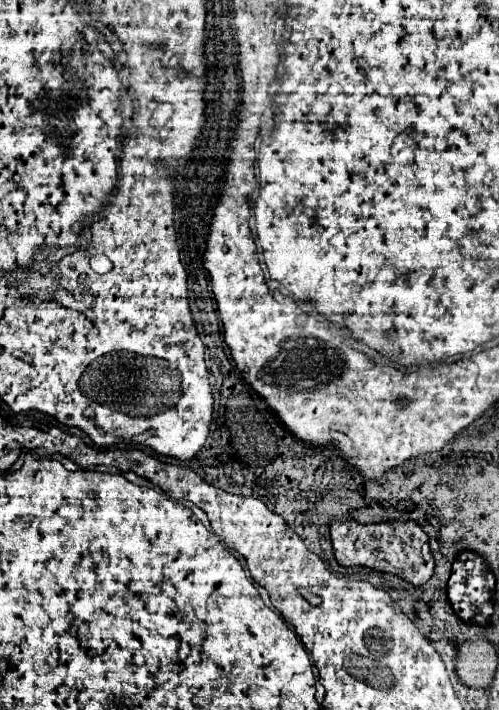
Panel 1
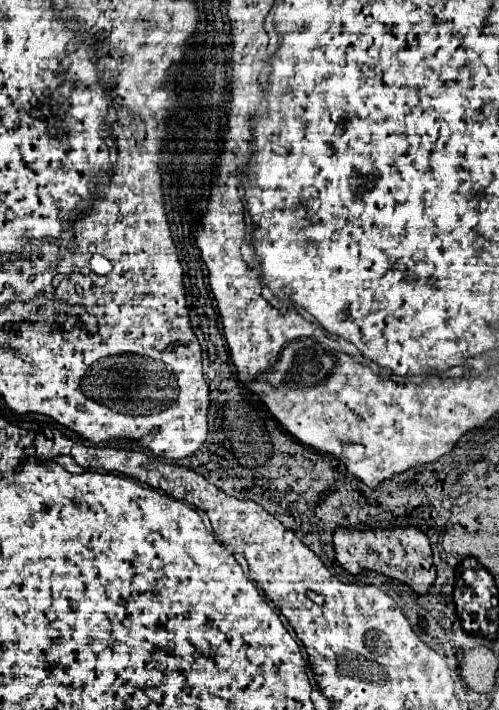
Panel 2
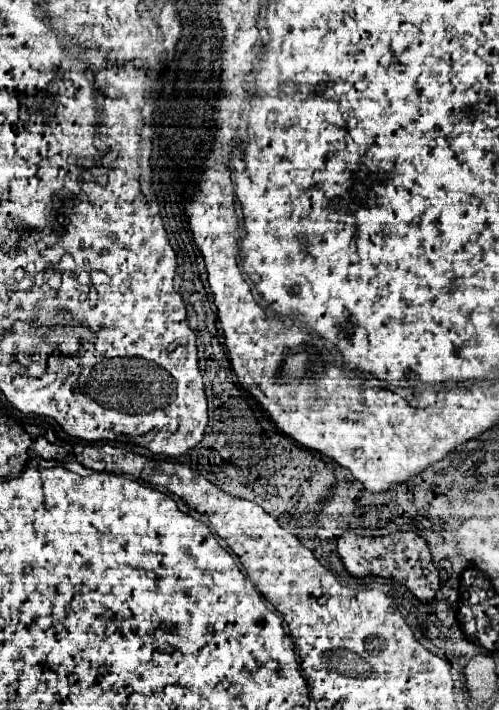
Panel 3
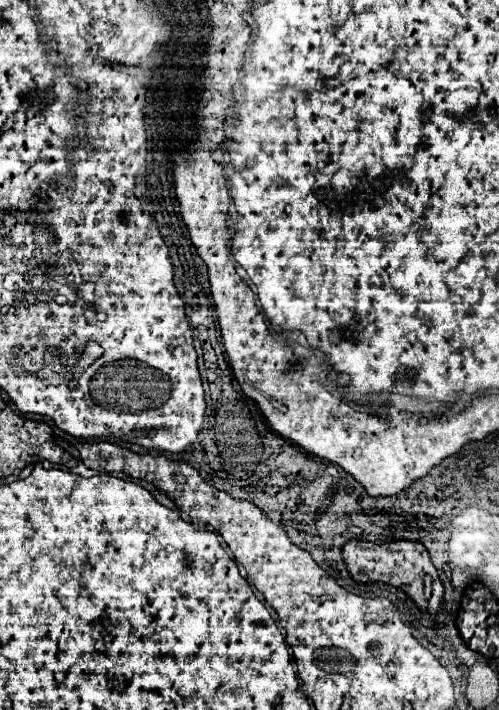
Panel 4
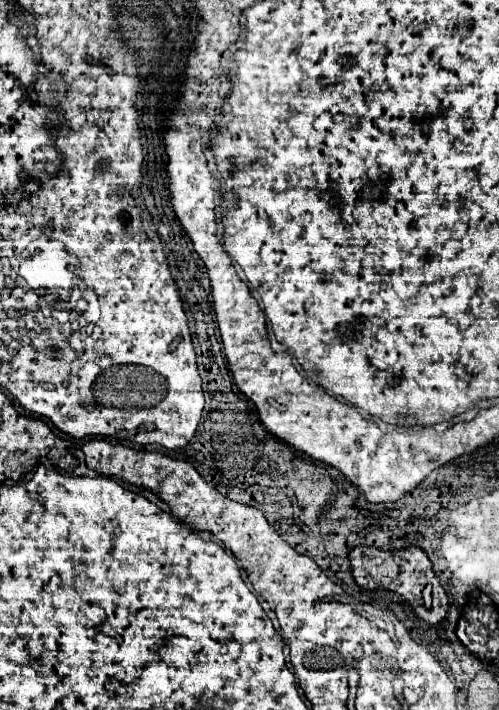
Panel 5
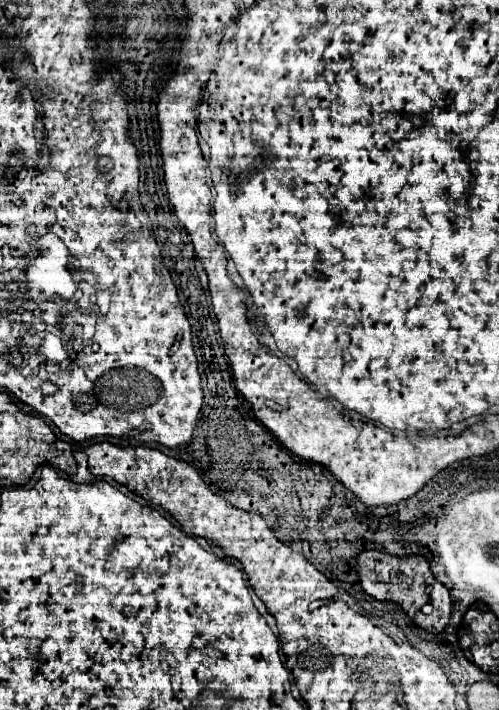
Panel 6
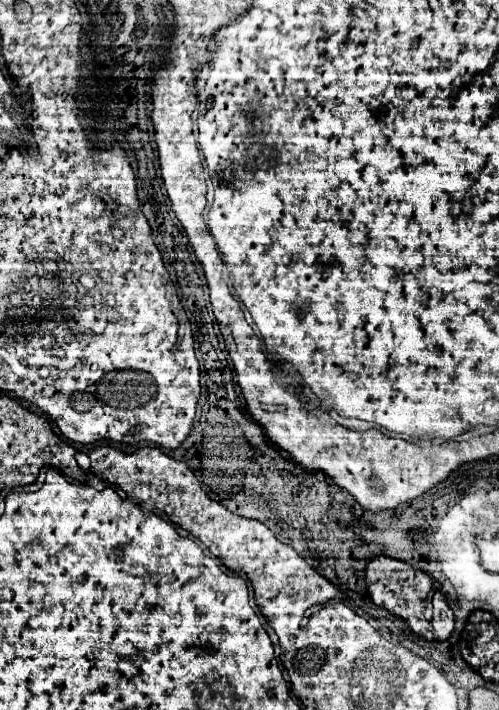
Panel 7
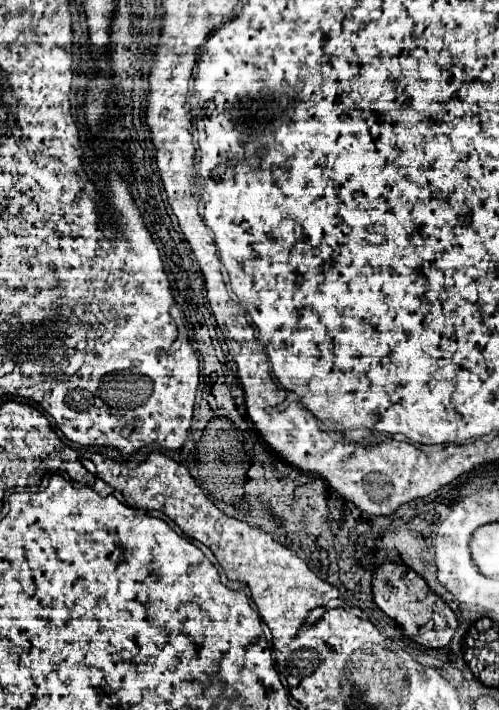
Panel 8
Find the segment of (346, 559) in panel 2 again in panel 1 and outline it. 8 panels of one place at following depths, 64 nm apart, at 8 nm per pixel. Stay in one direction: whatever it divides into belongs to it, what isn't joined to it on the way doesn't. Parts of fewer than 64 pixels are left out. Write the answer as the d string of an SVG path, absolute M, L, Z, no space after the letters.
M348 516L340 522L330 524L330 538L332 538L336 560L342 566L358 564L380 572L390 572L408 580L414 586L424 584L434 572L434 558L428 554L428 536L414 520L360 524L352 516Z

